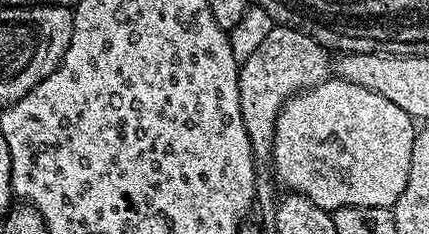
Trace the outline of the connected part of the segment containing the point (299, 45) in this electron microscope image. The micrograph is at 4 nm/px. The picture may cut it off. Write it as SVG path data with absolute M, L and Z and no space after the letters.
M273 25L261 46L239 67L238 94L242 122L250 139L255 164L255 203L273 209L277 194L272 170L274 132L281 108L288 99L326 80L331 63L329 51L309 35Z

